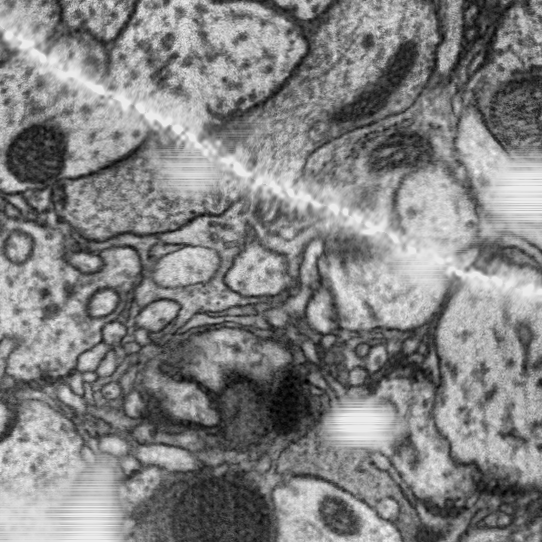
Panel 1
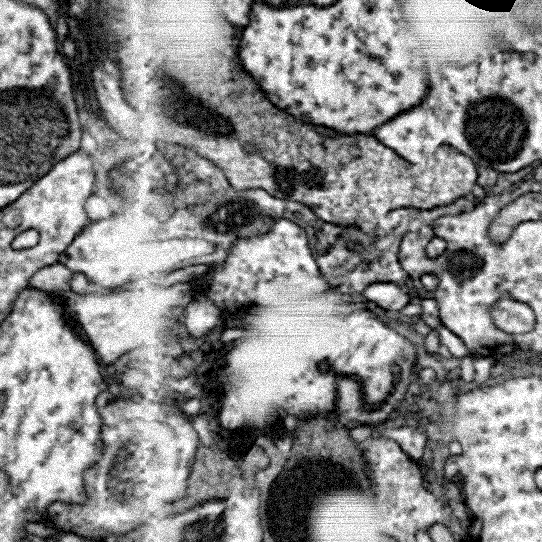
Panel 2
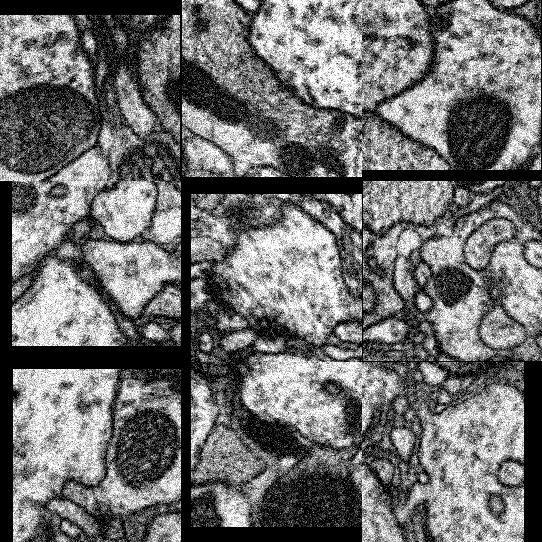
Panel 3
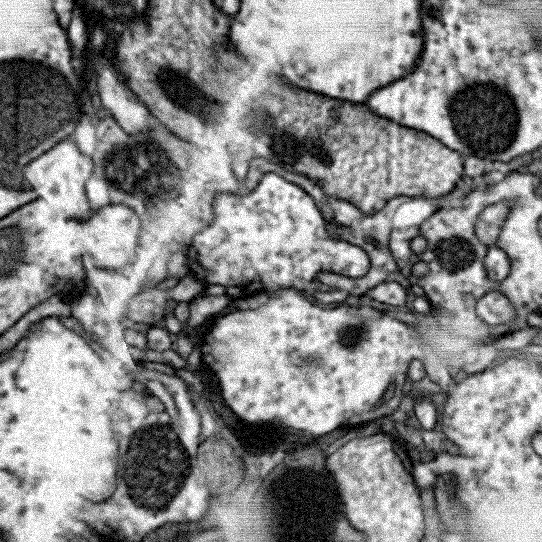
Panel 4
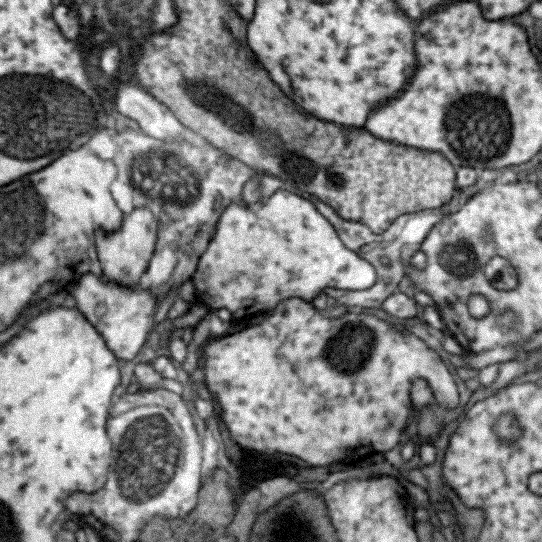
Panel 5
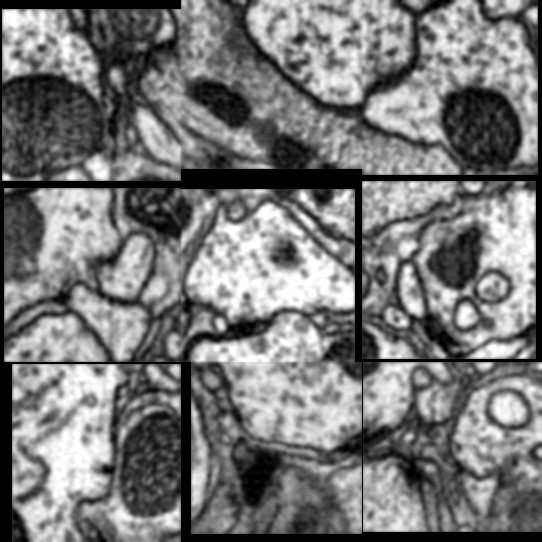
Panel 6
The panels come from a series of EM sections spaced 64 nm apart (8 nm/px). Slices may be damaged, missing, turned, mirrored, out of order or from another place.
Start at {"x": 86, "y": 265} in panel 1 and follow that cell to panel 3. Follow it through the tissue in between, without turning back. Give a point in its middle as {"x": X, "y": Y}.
{"x": 423, "y": 272}

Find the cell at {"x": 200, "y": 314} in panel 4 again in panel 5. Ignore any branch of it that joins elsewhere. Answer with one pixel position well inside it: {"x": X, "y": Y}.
{"x": 209, "y": 327}

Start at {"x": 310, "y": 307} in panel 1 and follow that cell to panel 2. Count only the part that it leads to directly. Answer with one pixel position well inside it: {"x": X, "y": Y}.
{"x": 203, "y": 317}

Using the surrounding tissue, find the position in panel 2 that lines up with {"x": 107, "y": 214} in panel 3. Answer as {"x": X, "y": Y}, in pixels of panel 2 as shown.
{"x": 85, "y": 264}

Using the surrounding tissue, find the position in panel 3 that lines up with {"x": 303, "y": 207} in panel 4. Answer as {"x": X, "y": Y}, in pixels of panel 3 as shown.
{"x": 326, "y": 243}

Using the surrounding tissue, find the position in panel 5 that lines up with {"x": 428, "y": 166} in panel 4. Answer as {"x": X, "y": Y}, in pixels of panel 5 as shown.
{"x": 427, "y": 182}

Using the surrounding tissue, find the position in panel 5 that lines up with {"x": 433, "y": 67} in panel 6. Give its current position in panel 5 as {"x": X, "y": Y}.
{"x": 431, "y": 72}

